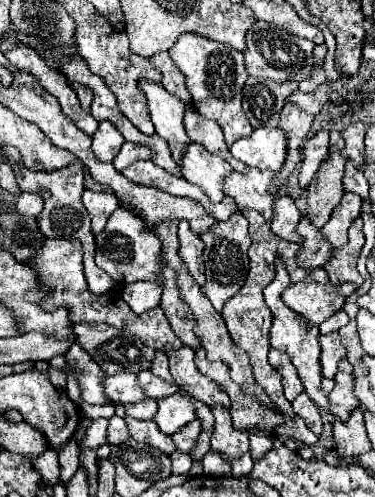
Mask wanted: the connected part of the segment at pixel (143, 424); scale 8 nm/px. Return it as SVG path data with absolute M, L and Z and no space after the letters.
M128 415L124 417L124 421L126 421L128 433L130 433L132 439L136 439L136 441L140 441L140 443L146 443L146 445L150 445L150 447L154 447L154 449L160 449L160 451L164 451L164 453L176 451L174 441L172 441L168 435L160 433L154 421L138 421L138 419L132 419L132 417L128 417Z

